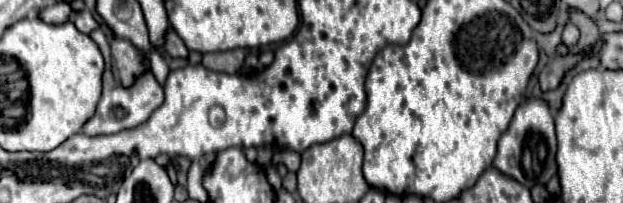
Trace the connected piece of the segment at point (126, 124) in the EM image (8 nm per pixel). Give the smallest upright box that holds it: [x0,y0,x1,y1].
[83,28,163,136]

